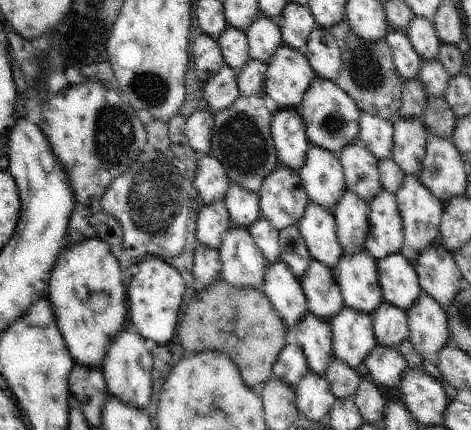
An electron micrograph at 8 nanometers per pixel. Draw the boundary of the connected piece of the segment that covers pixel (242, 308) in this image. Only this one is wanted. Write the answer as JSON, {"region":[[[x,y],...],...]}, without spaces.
{"region":[[[224,279],[214,280],[197,292],[184,314],[180,315],[175,332],[187,352],[220,350],[235,362],[244,384],[253,390],[266,384],[280,351],[290,340],[284,320],[260,287],[238,288]]]}

